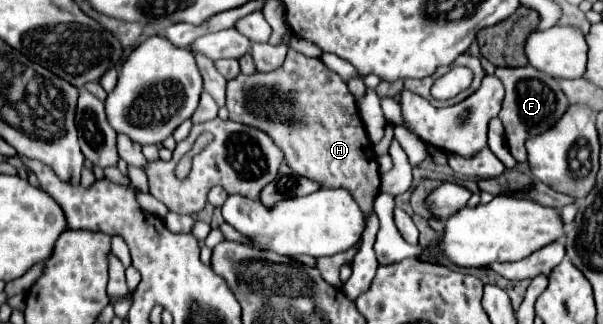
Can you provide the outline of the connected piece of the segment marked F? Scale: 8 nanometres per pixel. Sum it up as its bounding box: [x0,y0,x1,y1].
[496,64,568,162]

